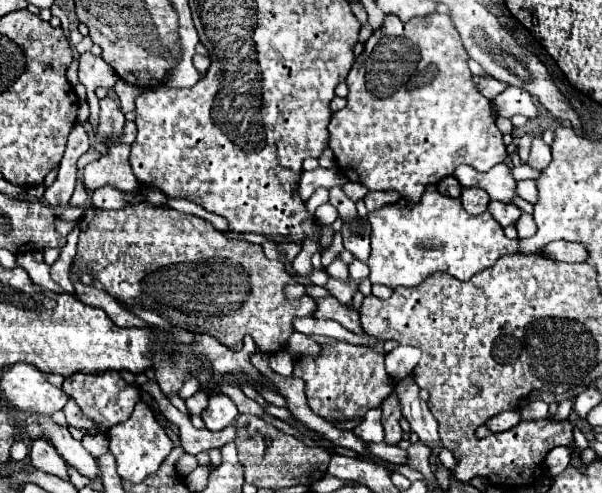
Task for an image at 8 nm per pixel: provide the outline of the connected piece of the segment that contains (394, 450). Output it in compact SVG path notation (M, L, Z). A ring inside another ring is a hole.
M369 443L369 451L389 463L395 463L395 465L407 465L407 459L409 459L405 449L387 445L387 443Z

